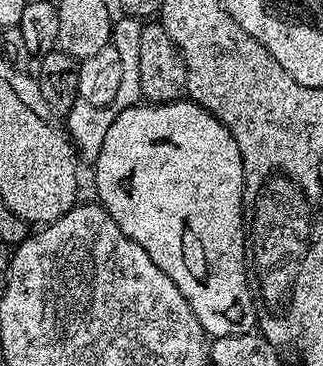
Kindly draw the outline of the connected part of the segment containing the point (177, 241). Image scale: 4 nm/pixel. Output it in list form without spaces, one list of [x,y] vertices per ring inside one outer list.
[[[189,99],[170,105],[137,103],[119,112],[108,127],[100,155],[92,162],[94,189],[116,227],[148,253],[148,259],[184,295],[188,307],[211,338],[255,328],[254,294],[248,280],[248,234],[242,203],[242,160],[227,129]]]

